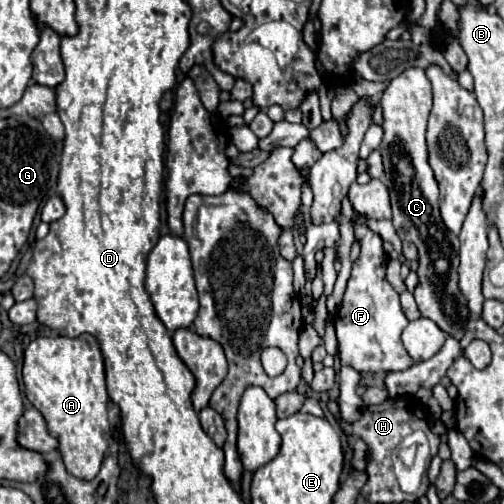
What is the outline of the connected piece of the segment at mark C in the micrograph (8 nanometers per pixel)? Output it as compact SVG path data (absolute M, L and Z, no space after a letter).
M409 68L381 96L383 106L383 168L385 186L391 194L393 226L401 240L409 240L419 250L419 284L415 300L421 316L431 318L447 336L461 340L467 330L469 312L463 292L459 292L459 238L447 230L439 214L439 184L427 160L427 120L431 114L431 82L421 68Z

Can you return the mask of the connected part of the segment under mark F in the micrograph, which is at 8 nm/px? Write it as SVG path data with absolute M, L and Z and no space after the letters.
M355 226L357 240L361 244L361 256L353 262L351 278L347 282L345 298L337 310L335 326L339 340L339 360L355 368L357 372L391 372L391 370L407 370L415 362L407 356L407 350L401 344L401 332L409 324L405 318L399 294L385 278L387 256L383 250L383 240L365 226Z

